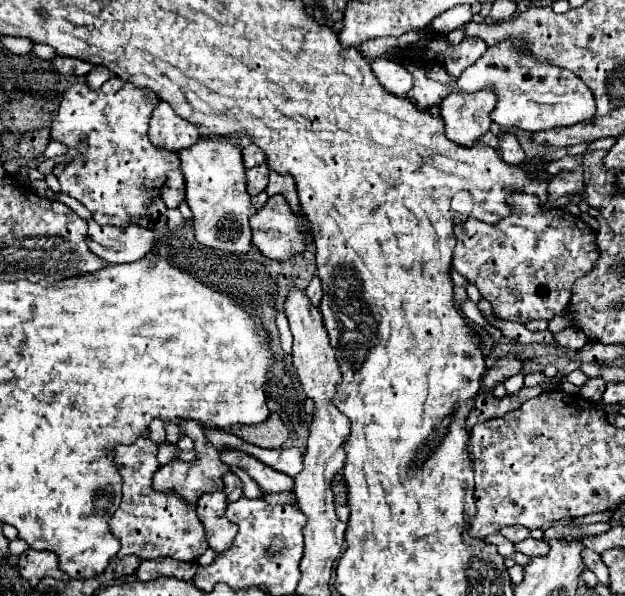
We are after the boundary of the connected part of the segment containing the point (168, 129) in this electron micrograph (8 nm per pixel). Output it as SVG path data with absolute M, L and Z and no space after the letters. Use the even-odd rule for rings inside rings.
M159 101L149 125L149 139L155 147L177 153L195 145L199 141L199 133L193 123L181 119L167 103Z

